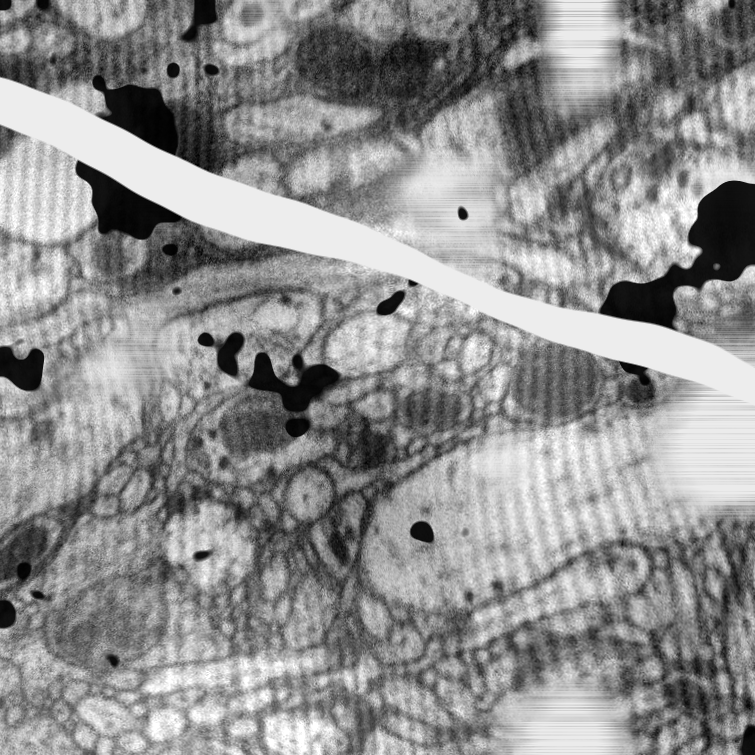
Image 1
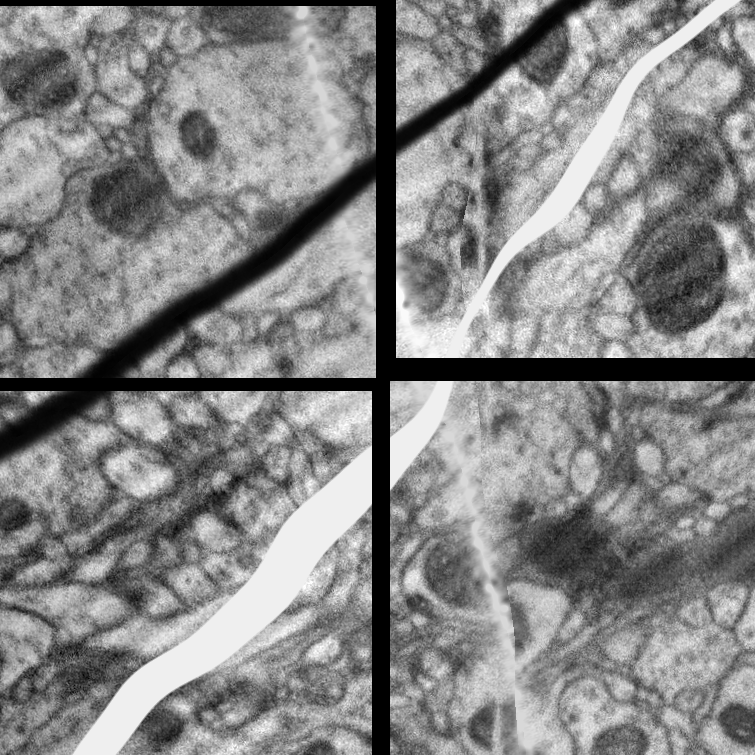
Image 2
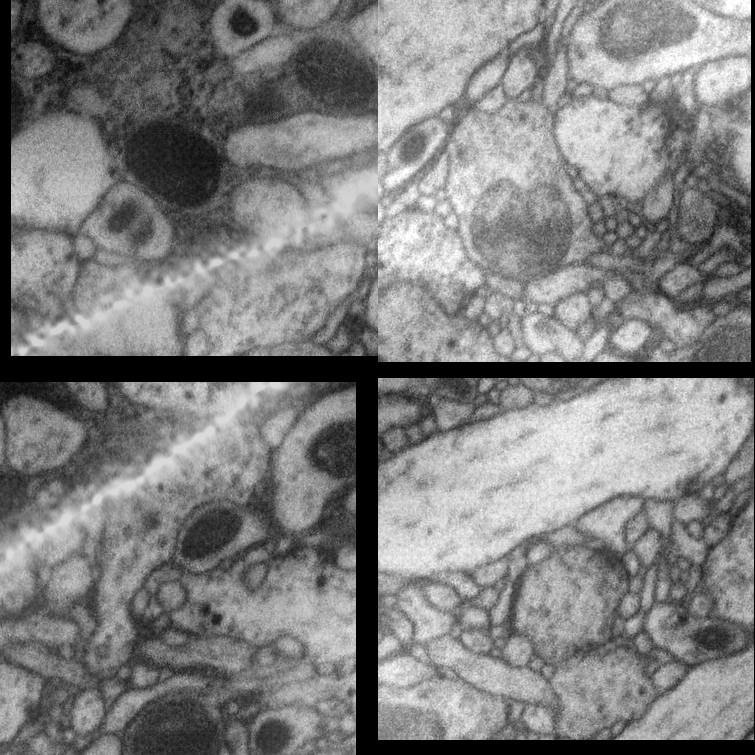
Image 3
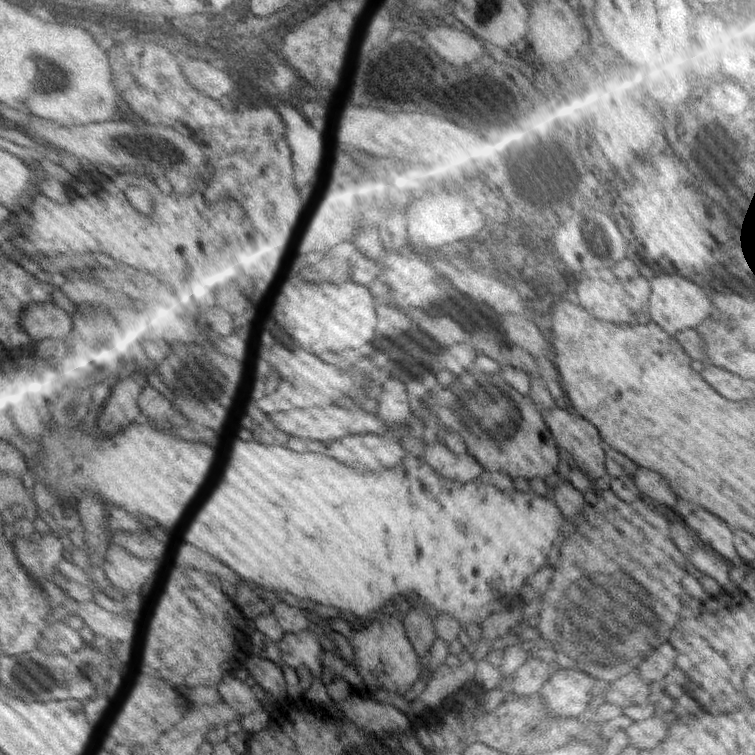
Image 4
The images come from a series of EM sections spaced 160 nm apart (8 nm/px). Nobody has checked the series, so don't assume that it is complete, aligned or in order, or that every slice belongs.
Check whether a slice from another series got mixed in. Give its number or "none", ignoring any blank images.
2

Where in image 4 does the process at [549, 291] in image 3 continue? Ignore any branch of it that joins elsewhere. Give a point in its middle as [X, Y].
[629, 693]

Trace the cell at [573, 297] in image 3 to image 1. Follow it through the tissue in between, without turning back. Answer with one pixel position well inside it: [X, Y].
[164, 722]

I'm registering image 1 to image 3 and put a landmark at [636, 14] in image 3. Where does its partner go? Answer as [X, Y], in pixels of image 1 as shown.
[245, 417]

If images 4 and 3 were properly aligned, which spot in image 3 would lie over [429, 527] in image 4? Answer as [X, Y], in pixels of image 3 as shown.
[683, 131]

